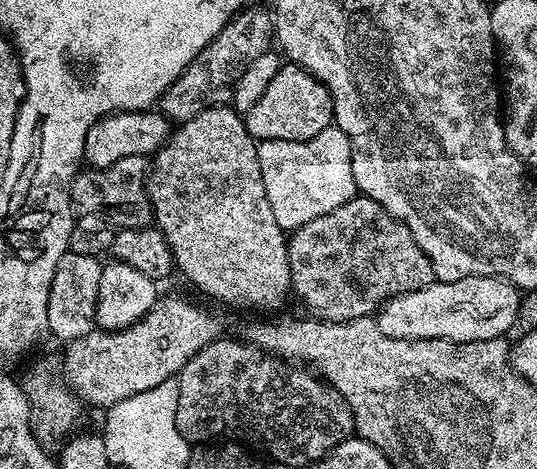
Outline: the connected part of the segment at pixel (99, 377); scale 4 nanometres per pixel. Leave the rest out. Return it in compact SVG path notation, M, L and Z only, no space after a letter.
M161 296L150 312L128 329L105 331L97 327L85 337L67 342L63 346L62 376L73 393L87 406L90 404L111 407L122 403L122 399L130 399L130 395L142 395L142 391L150 391L150 387L158 387L158 383L173 380L199 349L212 341L221 340L223 333L220 332L223 329L224 325L214 310L207 309L204 305L196 306L184 297Z

